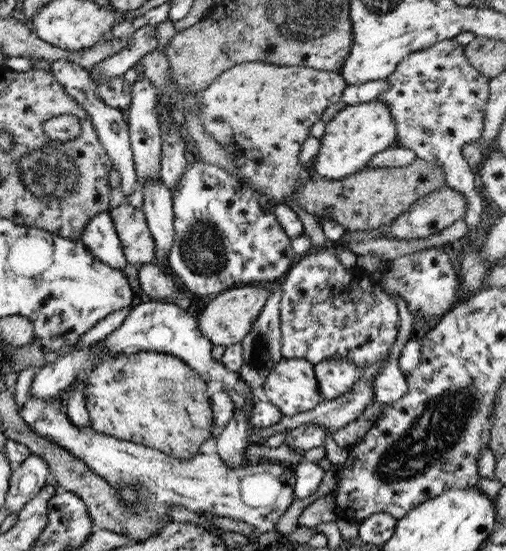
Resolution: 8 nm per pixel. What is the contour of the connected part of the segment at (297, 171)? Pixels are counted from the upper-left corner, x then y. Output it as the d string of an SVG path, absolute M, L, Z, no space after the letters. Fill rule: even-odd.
M251 61L231 66L220 74L199 93L202 107L199 117L202 125L235 160L240 175L251 180L259 192L265 194L274 204L284 203L284 199L305 182L310 180L305 164L299 164L299 152L310 129L320 120L327 107L342 99L347 82L339 71L325 72L301 65L275 65L261 61Z

